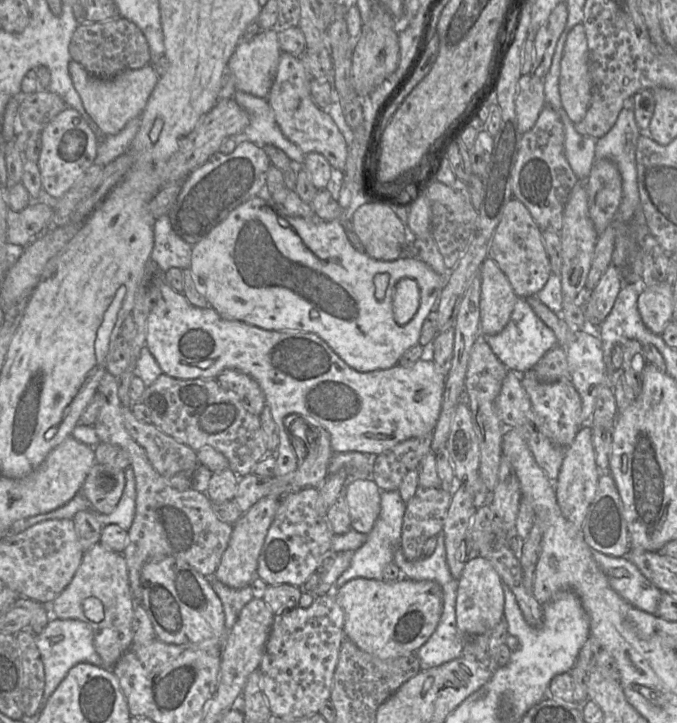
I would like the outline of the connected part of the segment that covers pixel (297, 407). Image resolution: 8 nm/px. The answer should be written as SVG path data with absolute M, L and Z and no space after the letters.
M167 282L161 285L159 296L148 315L145 345L162 372L177 379L217 378L225 369L236 369L257 381L278 428L275 476L295 471L307 455L304 443L292 438L284 426L284 418L288 414L300 415L309 427L317 425L325 429L334 453L357 451L379 455L400 442L433 433L441 412L446 377L437 370L433 360L419 359L411 366L397 364L389 369L359 372L348 366L315 333L294 329L266 330L223 318L211 306L191 305L183 293L175 291Z

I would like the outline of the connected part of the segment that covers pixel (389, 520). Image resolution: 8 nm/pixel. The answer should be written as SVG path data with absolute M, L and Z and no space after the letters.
M398 490L381 491L381 510L375 525L365 543L354 551L350 566L337 579L334 589L337 590L354 578L382 579L384 568L393 562L394 552L400 547L405 509L406 503Z

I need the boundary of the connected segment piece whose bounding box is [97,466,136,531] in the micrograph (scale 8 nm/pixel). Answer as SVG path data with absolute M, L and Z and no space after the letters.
M129 466L124 470L125 487L120 501L113 512L109 514L97 513L97 518L103 526L116 524L129 531L136 508L136 483L133 469Z

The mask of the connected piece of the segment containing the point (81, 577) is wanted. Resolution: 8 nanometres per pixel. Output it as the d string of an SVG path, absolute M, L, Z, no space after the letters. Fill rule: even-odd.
M100 542L94 544L84 552L72 581L49 605L49 609L52 617L88 623L93 630L94 647L103 662L102 667L113 668L133 643L134 599L123 553L115 552ZM89 597L95 597L102 602L104 618L99 623L91 621L85 615L83 603Z

